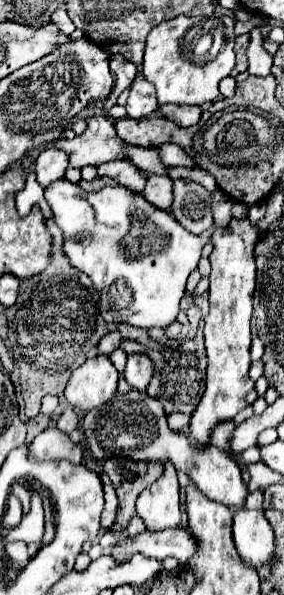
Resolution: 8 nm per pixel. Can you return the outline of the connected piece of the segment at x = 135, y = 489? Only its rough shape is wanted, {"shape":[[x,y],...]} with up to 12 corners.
{"shape":[[112,457],[104,473],[118,495],[112,533],[122,533],[136,515],[138,495],[164,467]]}

